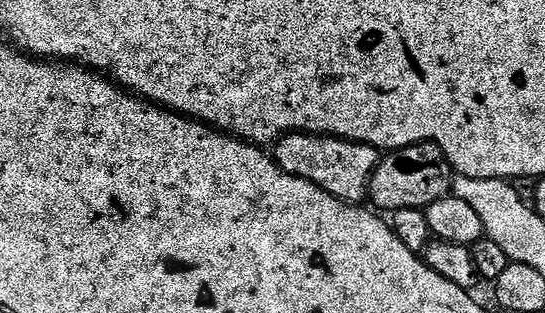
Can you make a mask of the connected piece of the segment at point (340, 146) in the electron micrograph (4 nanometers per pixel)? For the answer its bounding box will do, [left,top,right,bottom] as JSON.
[271,131,379,204]

